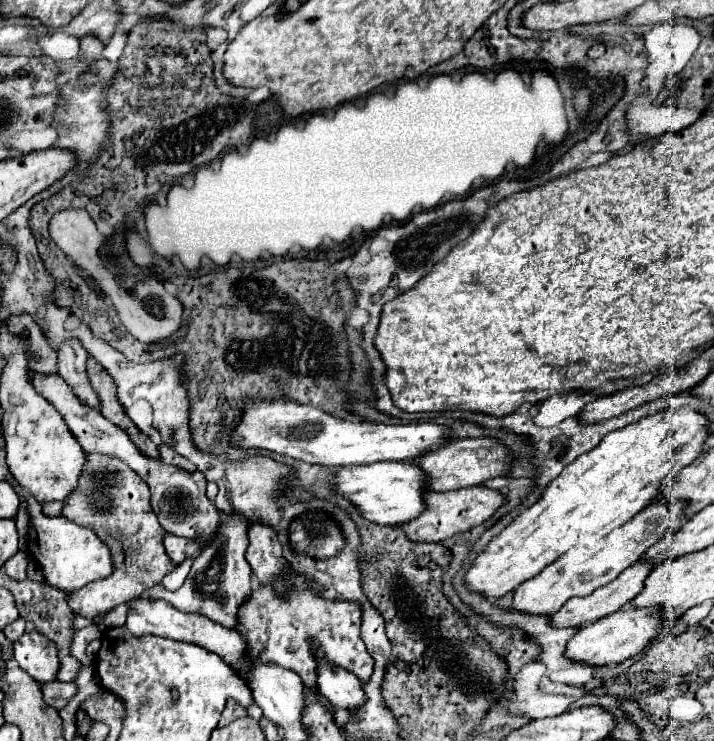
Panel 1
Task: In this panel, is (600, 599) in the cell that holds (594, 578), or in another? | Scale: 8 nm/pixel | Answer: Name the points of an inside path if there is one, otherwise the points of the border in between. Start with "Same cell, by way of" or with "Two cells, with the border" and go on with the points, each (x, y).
Two cells, with the border (572, 599), (574, 597), (589, 596), (589, 594), (598, 590), (601, 586), (605, 586), (605, 584), (615, 580), (621, 572)

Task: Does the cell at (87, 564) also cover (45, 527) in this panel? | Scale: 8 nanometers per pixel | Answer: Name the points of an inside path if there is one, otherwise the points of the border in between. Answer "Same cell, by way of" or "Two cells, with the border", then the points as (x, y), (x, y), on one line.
Same cell, by way of (64, 542)

